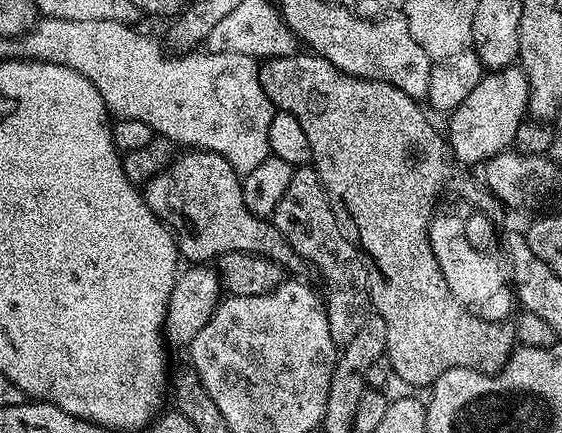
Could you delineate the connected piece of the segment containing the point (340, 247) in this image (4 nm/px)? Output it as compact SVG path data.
M309 165L298 167L293 170L290 177L290 186L286 193L282 193L282 201L274 209L270 216L270 222L286 237L286 241L298 253L301 259L309 268L316 267L325 281L324 287L328 290L326 294L326 310L328 312L328 324L330 325L330 337L338 345L343 345L351 341L354 330L352 315L363 316L364 306L369 306L368 298L368 271L364 268L364 257L360 254L360 248L353 240L342 233L338 221L334 217L334 209L330 205L328 195L324 192L324 181L318 177L315 167Z

